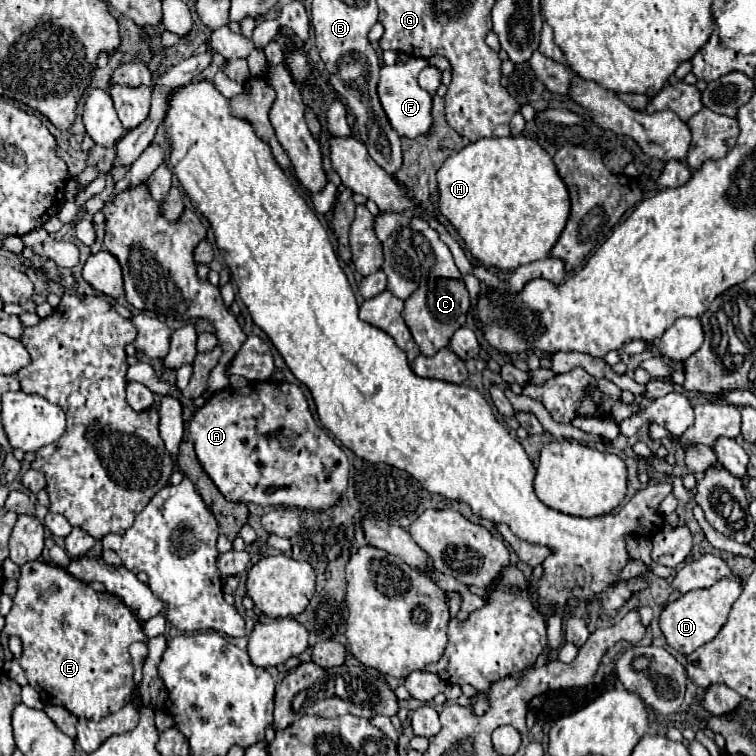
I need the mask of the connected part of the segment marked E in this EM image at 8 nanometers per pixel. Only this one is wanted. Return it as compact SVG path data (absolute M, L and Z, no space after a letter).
M35 560L21 566L19 590L13 598L13 608L7 614L5 622L7 624L1 630L5 660L13 660L7 644L9 638L21 638L23 654L19 658L19 666L25 670L29 684L39 692L43 704L63 706L77 718L87 718L95 722L127 704L133 688L133 662L129 646L137 640L147 642L147 638L137 616L117 596L111 596L109 592L95 592L85 582L71 576L65 568Z

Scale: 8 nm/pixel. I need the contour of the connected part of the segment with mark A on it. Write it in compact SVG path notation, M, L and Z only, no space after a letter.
M265 380L251 382L247 388L229 386L213 394L205 406L193 414L193 418L187 422L187 430L203 470L219 492L231 502L321 510L335 504L347 488L349 460L345 452L331 440L331 436L317 426L305 394L295 384Z

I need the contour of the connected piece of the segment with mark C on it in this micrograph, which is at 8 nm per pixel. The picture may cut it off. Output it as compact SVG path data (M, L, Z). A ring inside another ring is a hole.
M435 280L433 284L419 286L407 300L403 310L403 320L413 334L423 356L431 358L441 348L447 348L451 336L465 326L469 314L469 292L461 280Z

